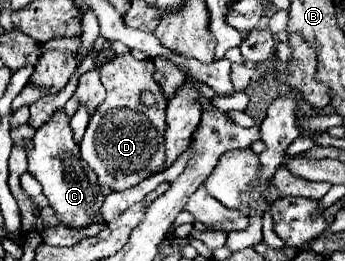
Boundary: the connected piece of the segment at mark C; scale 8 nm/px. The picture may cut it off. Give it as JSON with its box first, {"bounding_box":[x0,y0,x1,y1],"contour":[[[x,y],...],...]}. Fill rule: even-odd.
{"bounding_box":[27,110,105,230],"contour":[[[59,110],[57,116],[47,120],[33,138],[33,150],[27,154],[27,172],[33,174],[43,186],[43,194],[53,206],[59,222],[69,230],[83,230],[91,224],[105,224],[103,218],[97,218],[103,206],[103,192],[97,184],[95,172],[79,154],[79,146],[73,142],[69,118],[65,110]]]}

